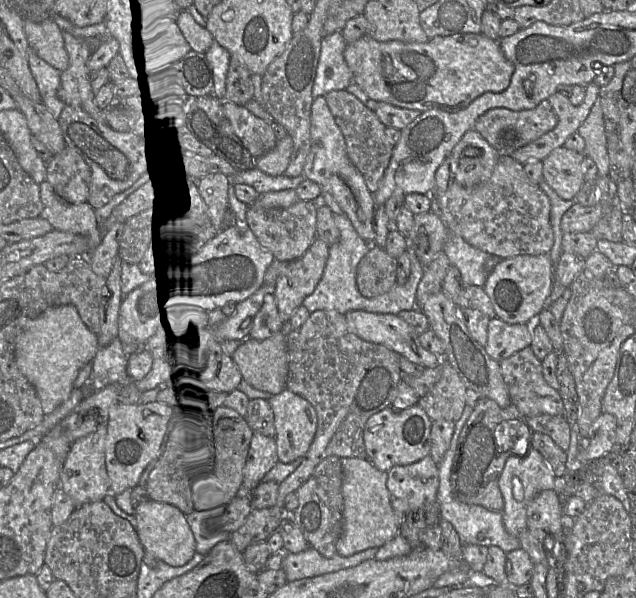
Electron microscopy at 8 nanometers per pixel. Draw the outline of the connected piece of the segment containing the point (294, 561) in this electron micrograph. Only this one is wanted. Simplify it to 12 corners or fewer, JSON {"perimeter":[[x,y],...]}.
{"perimeter":[[309,545],[286,553],[288,582],[320,576],[374,559],[377,549],[327,558]]}

